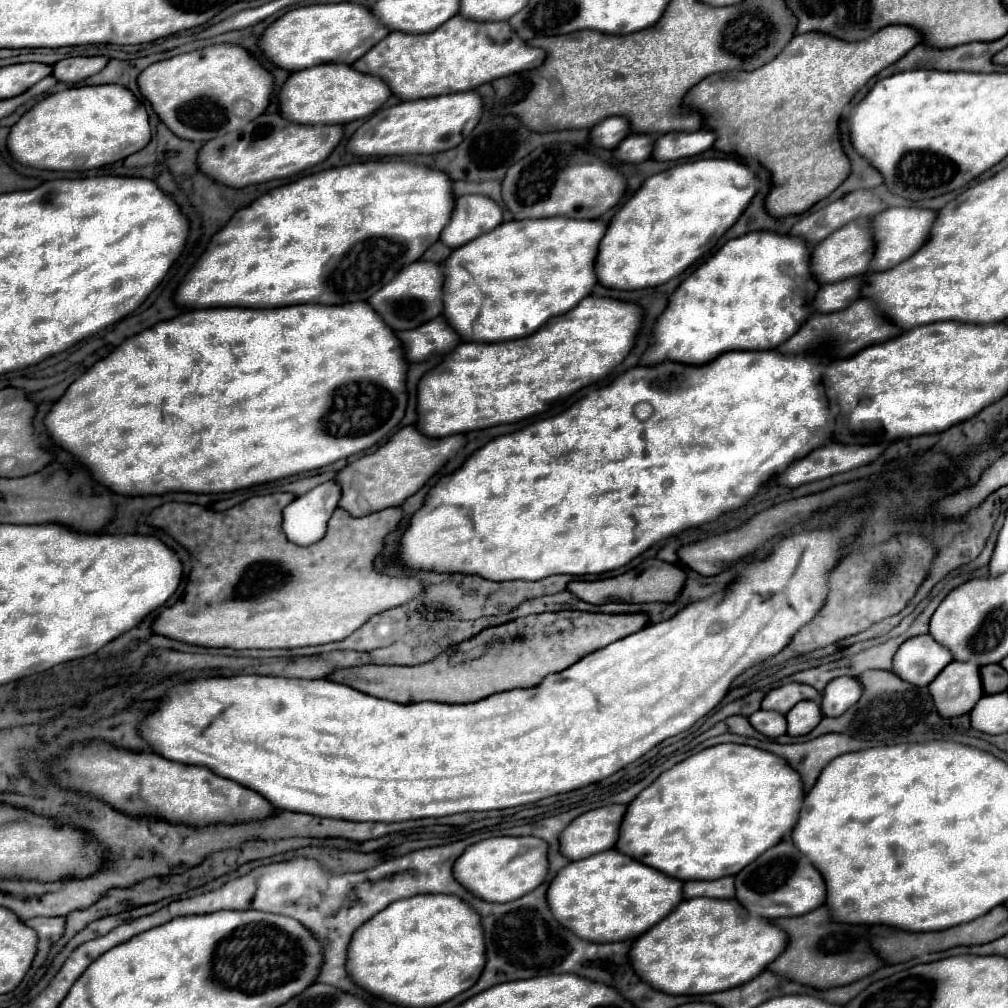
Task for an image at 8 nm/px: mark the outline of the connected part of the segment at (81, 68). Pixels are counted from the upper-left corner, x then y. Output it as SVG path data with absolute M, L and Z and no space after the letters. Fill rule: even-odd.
M90 56L90 58L64 58L54 64L54 76L60 82L80 82L108 64L108 56Z

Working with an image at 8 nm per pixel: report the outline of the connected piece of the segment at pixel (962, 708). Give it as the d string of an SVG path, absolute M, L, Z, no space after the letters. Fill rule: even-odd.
M954 660L934 678L934 682L928 688L940 714L946 716L966 714L984 694L980 680L980 666L974 662ZM952 686L958 686L958 692L954 696L948 696Z

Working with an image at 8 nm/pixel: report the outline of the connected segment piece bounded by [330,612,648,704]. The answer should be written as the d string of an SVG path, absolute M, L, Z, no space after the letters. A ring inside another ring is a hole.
M544 612L518 618L514 622L486 628L472 640L450 648L432 662L420 666L360 666L336 670L330 680L356 688L364 694L392 700L398 704L412 702L448 702L468 704L508 688L530 688L544 676L562 672L586 654L608 646L646 626L644 614L592 614L592 612Z

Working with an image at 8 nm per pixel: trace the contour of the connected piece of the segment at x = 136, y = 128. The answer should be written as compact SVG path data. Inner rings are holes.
M120 84L68 88L40 100L8 134L10 154L24 166L40 170L90 170L142 150L150 142L146 106Z

